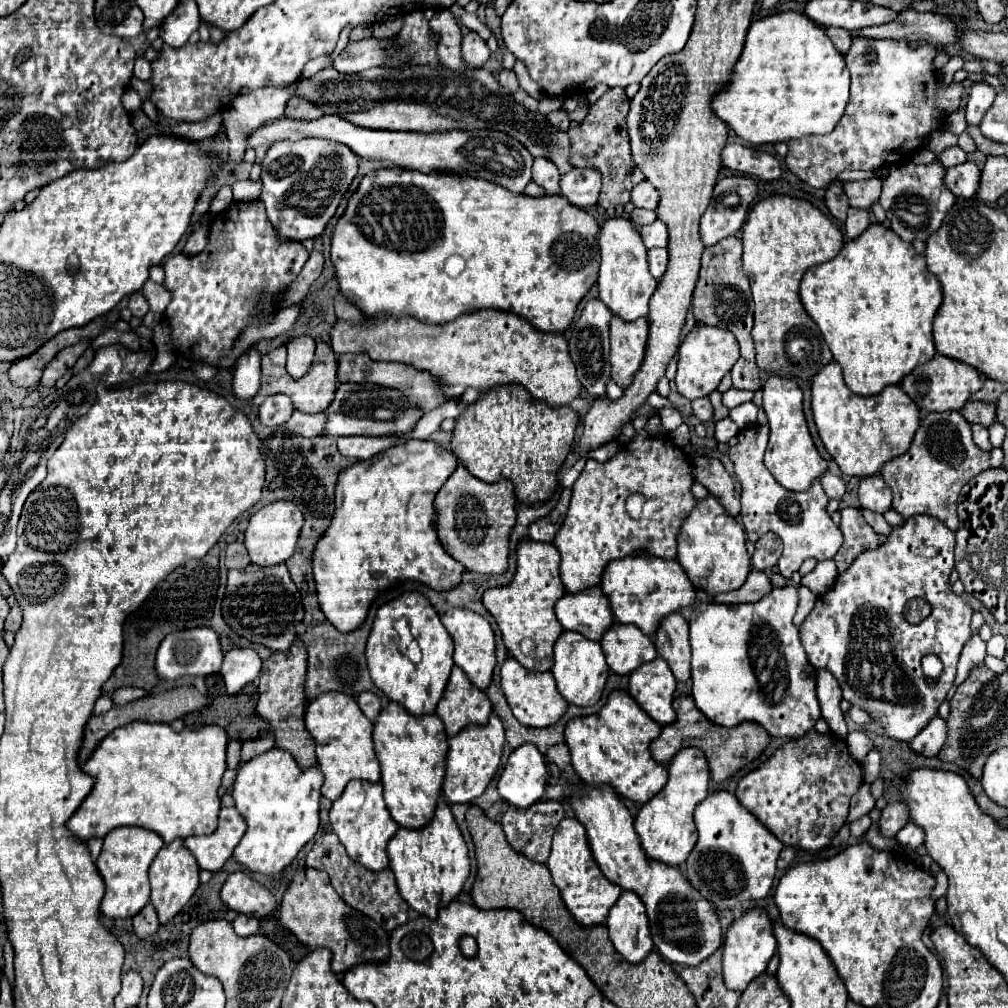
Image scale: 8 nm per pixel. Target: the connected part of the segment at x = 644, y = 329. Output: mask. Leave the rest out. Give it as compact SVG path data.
M612 317L610 323L610 365L612 379L618 387L628 387L644 361L648 341L648 321L622 321L620 317Z

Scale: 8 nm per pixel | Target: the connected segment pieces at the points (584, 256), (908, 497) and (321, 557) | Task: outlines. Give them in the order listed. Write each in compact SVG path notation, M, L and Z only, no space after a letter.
M380 169L380 171L368 173L362 179L360 187L354 191L354 195L348 201L346 213L338 219L338 225L332 237L332 263L336 269L340 291L364 315L378 315L378 313L390 313L394 317L412 315L416 319L422 319L424 323L448 323L468 311L500 309L500 311L512 311L520 315L522 319L528 319L534 327L540 327L540 331L564 333L574 319L578 303L598 279L598 267L600 267L598 265L598 235L600 235L598 221L588 211L566 203L562 195L528 197L528 195L516 195L480 177L464 177L456 173L426 175L426 173L408 171L408 169Z
M958 411L930 413L918 427L912 447L898 459L888 461L880 475L894 493L892 509L904 519L914 515L930 515L940 519L950 531L958 529L956 501L966 483L990 469L990 453L972 441L970 423Z
M408 439L340 473L336 513L314 551L318 603L338 631L360 627L379 591L396 581L418 581L436 591L458 587L466 569L440 545L434 509L436 493L456 467L452 451L434 441Z

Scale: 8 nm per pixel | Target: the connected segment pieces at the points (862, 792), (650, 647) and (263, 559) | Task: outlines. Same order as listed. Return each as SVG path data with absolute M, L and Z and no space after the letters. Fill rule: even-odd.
M862 783L862 787L852 795L852 803L850 803L850 815L848 821L854 821L866 813L870 813L874 809L874 797L870 793L870 783Z
M614 623L600 641L608 667L618 675L630 675L642 663L656 659L656 647L636 625Z
M274 501L256 511L250 517L248 529L244 533L244 545L250 553L252 563L260 563L262 567L266 567L290 559L294 555L302 525L304 525L304 515L292 501Z

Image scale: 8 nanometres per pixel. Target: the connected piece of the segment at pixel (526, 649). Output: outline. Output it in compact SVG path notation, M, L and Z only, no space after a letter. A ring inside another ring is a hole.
M524 539L518 545L518 569L514 581L484 593L484 607L488 607L496 619L508 653L530 671L552 669L552 649L558 635L564 631L554 615L554 605L564 593L558 549L552 543L538 543L532 539Z

